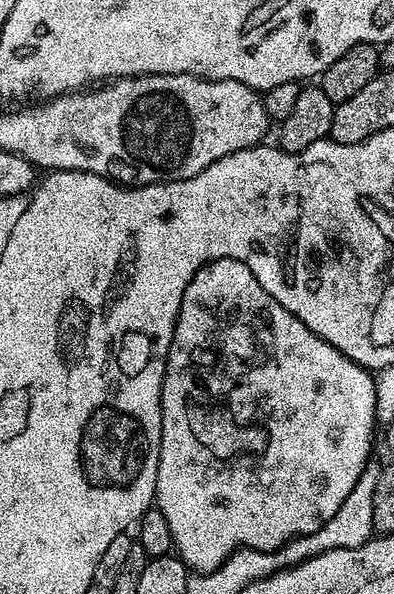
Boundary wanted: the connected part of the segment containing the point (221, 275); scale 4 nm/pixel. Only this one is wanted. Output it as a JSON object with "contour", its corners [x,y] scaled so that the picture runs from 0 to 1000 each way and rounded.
{"contour":[[[561,434],[546,441],[530,441],[525,448],[513,448],[508,458],[497,458],[497,465],[487,465],[477,485],[467,485],[467,498],[462,500],[457,525],[452,527],[447,552],[442,554],[442,571],[421,601],[421,625],[416,626],[416,646],[411,648],[406,781],[396,795],[391,842],[396,857],[416,862],[416,875],[426,875],[426,889],[437,896],[437,909],[442,911],[442,926],[447,928],[449,938],[459,939],[485,961],[500,963],[505,968],[533,966],[541,960],[558,958],[569,949],[569,943],[579,943],[579,936],[589,929],[599,929],[602,926],[693,929],[718,919],[723,912],[736,912],[746,906],[769,906],[812,889],[822,889],[822,882],[832,882],[832,875],[843,875],[843,869],[853,869],[853,862],[863,862],[863,848],[873,848],[873,842],[883,842],[883,828],[893,828],[893,822],[904,822],[904,808],[914,808],[921,791],[929,790],[934,779],[942,776],[939,749],[949,744],[949,717],[954,719],[957,700],[959,653],[952,631],[942,625],[926,623],[914,613],[904,613],[883,599],[873,599],[873,593],[863,593],[850,582],[832,579],[832,572],[802,566],[802,559],[792,559],[792,552],[774,549],[759,535],[741,532],[731,525],[731,519],[721,519],[698,502],[680,498],[680,492],[670,492],[670,485],[660,478],[660,471],[650,471],[650,465],[640,465],[640,458],[609,438]]]}

